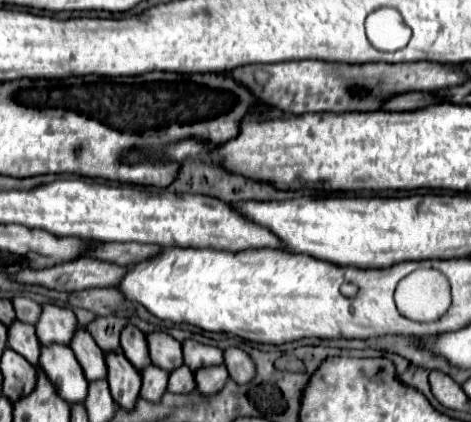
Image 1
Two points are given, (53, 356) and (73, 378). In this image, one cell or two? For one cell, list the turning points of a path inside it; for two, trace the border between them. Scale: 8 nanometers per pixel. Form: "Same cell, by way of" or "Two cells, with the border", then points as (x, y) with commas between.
Same cell, by way of (60, 367)

